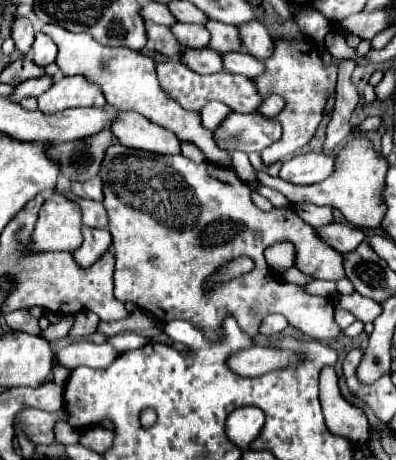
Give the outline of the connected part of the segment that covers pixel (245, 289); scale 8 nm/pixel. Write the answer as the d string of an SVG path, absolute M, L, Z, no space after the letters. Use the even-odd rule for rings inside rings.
M122 144L110 146L106 152L106 158L102 162L100 178L104 182L104 208L108 210L110 220L110 234L112 234L112 252L116 258L116 272L114 272L114 294L122 302L132 302L138 308L150 312L160 322L168 320L188 320L204 330L205 336L211 342L218 342L221 338L221 323L225 316L236 316L242 332L246 332L250 338L258 336L260 322L268 314L282 314L288 324L296 330L300 330L304 336L312 340L332 340L340 334L338 324L334 322L335 304L330 298L309 295L303 286L282 282L272 278L272 272L268 270L268 264L264 260L262 250L272 246L272 242L278 240L292 240L296 242L296 268L304 274L310 274L318 280L340 280L344 278L344 256L336 250L332 250L312 228L306 224L294 208L282 206L272 208L270 212L264 212L256 208L250 200L250 188L246 182L242 182L234 170L216 166L214 162L202 162L196 164L184 156L164 156L144 150L132 150ZM158 218L170 218L170 226L162 224ZM126 232L134 232L130 236L132 250L126 250ZM238 256L248 256L254 262L254 268L238 278L232 278L228 282L220 282L214 286L214 292L204 292L206 280L220 268L226 266L230 260Z

